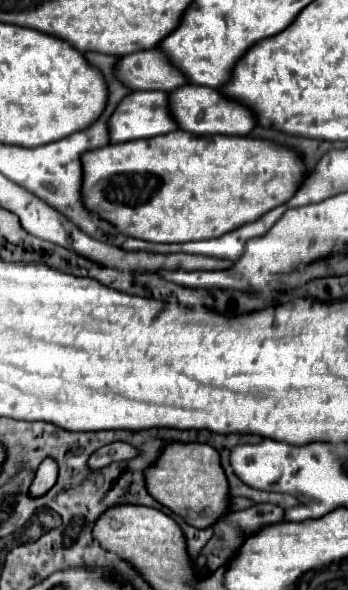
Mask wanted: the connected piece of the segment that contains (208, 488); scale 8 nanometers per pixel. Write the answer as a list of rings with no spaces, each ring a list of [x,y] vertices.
[[[167,443],[155,465],[145,469],[145,485],[155,501],[169,507],[193,527],[213,525],[227,511],[225,473],[219,463],[219,453],[207,443]]]

